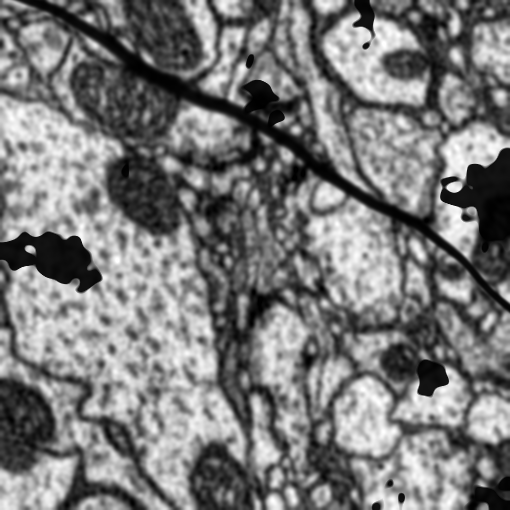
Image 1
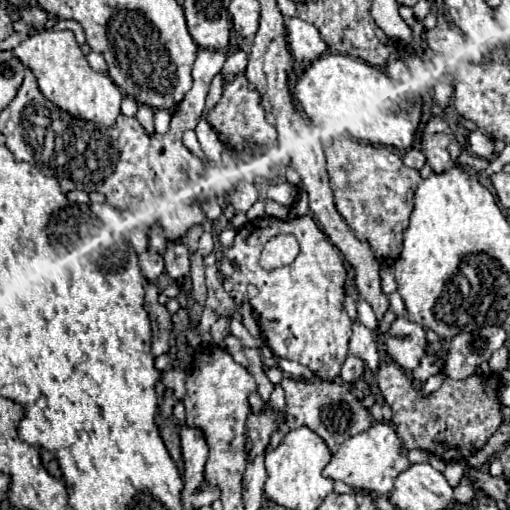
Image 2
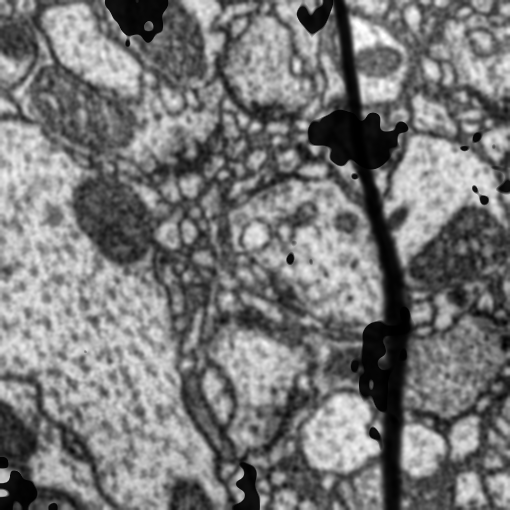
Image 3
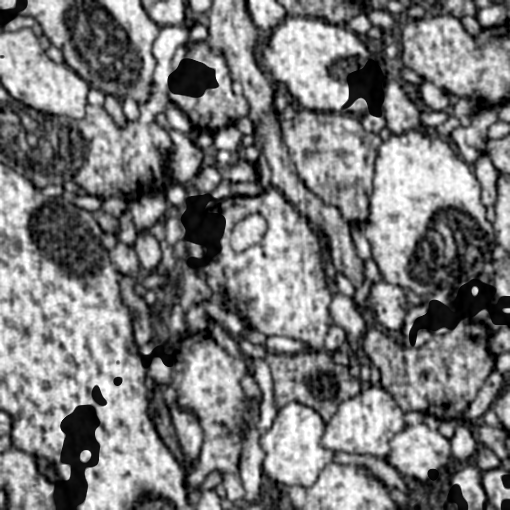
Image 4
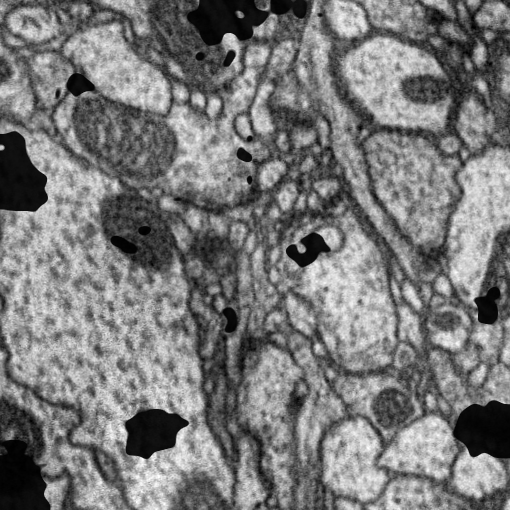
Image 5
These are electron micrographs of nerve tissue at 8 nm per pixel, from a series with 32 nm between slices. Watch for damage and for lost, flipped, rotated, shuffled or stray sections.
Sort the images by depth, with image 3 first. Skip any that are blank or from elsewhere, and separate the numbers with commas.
3, 4, 2, 1, 5

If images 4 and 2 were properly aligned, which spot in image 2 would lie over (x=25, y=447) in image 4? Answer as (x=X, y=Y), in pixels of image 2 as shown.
(x=30, y=439)

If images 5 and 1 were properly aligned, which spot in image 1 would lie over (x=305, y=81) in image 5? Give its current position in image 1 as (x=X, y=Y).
(x=282, y=61)

